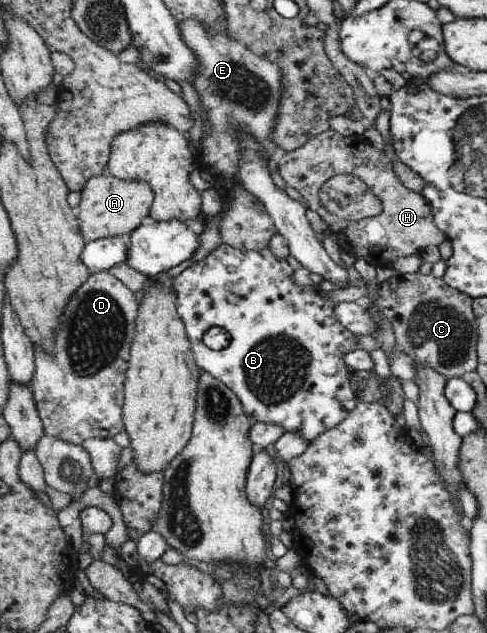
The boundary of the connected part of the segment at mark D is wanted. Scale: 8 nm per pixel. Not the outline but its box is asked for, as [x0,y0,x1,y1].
[29,273,139,446]

